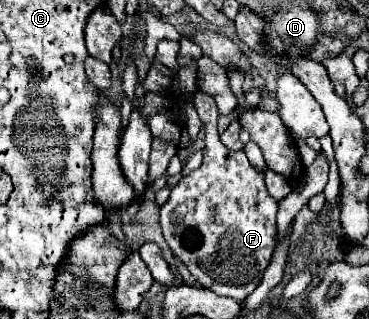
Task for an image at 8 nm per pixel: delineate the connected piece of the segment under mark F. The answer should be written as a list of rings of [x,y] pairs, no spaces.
[[[196,91],[194,107],[206,133],[204,161],[172,187],[170,199],[160,209],[164,239],[202,287],[244,301],[258,287],[276,249],[278,201],[268,193],[264,173],[250,165],[244,151],[230,151],[222,145],[216,131],[216,101]]]

